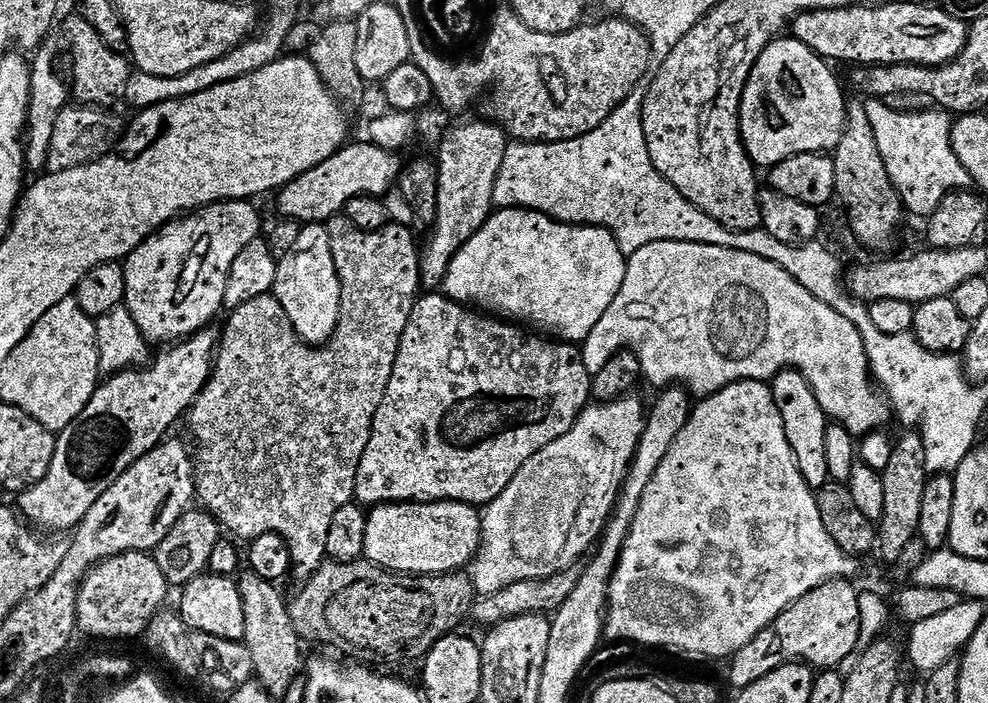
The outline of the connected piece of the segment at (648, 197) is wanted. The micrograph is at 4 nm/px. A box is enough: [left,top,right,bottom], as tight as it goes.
[492,87,666,257]

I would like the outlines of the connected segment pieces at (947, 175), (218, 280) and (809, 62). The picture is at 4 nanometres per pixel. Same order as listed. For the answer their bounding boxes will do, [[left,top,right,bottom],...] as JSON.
[[873,106,971,219],[122,200,261,346],[740,38,848,170]]

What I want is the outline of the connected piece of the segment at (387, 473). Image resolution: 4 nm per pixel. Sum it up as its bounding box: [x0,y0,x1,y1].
[355,294,590,506]

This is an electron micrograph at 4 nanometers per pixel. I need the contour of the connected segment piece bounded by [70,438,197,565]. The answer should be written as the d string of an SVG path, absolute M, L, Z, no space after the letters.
M165 439L154 450L150 450L142 458L138 458L118 477L114 483L102 494L100 498L90 506L85 518L71 533L70 542L76 545L76 560L80 560L80 548L92 548L96 556L92 556L95 565L101 560L109 560L111 556L121 556L124 552L151 553L160 545L161 536L165 536L182 518L184 513L193 507L197 499L196 473L194 471L194 456L180 440Z

